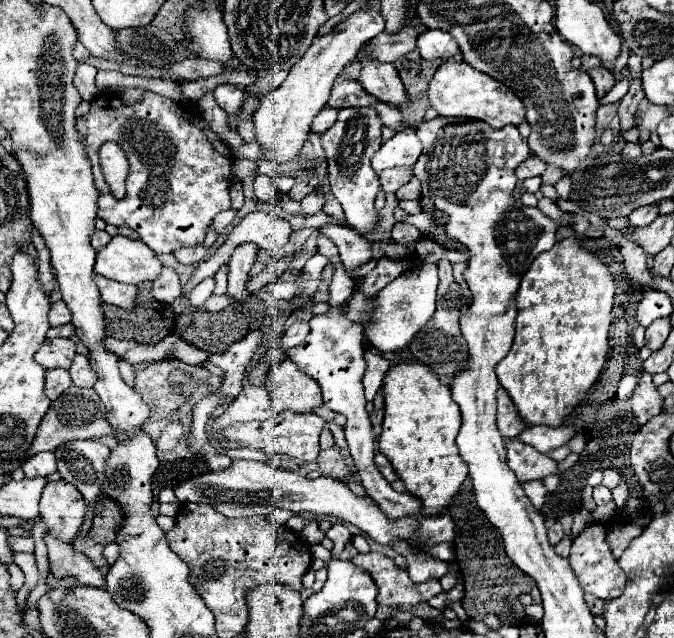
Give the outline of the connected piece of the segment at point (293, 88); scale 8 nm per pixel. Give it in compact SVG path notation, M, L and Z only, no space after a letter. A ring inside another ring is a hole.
M361 8L355 10L351 16L341 20L329 34L315 38L313 44L307 48L303 58L289 70L285 82L269 92L261 106L255 112L255 136L257 142L265 148L265 156L277 162L289 162L299 156L303 142L309 138L309 126L317 112L325 106L331 94L331 86L339 72L353 60L359 48L385 30L385 20L379 8Z

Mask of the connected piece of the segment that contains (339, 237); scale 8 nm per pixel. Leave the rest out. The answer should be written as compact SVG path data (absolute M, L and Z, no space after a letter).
M327 224L319 232L323 232L325 236L329 236L335 242L335 246L339 248L339 254L341 254L343 268L347 272L353 272L355 268L367 264L373 258L373 254L371 254L371 242L365 240L365 238L361 238L349 226Z

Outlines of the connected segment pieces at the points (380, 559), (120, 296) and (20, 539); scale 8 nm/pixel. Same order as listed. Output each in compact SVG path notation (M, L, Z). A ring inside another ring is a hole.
M379 552L357 554L351 562L371 574L373 582L379 588L377 600L381 606L387 602L391 602L391 608L399 608L403 606L403 602L419 604L419 602L427 602L431 596L441 592L439 580L427 580L423 584L413 584L409 580L407 570L399 568L385 554L379 554Z
M95 274L93 280L95 280L95 284L101 290L103 302L115 304L115 306L119 306L119 308L123 308L127 312L135 310L135 306L137 306L137 286L133 286L133 284L121 284L121 282L103 278L99 274Z
M8 536L8 544L12 550L21 550L21 552L33 552L35 550L31 536Z

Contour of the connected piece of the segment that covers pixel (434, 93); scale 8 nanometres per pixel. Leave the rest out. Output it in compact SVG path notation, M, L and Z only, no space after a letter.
M455 60L443 62L435 72L427 94L431 100L431 108L435 108L441 116L483 120L491 128L497 128L497 130L505 128L507 124L521 126L525 122L523 102L509 88L505 88L505 84L497 82L495 78L483 72L477 72L467 62L455 62Z

